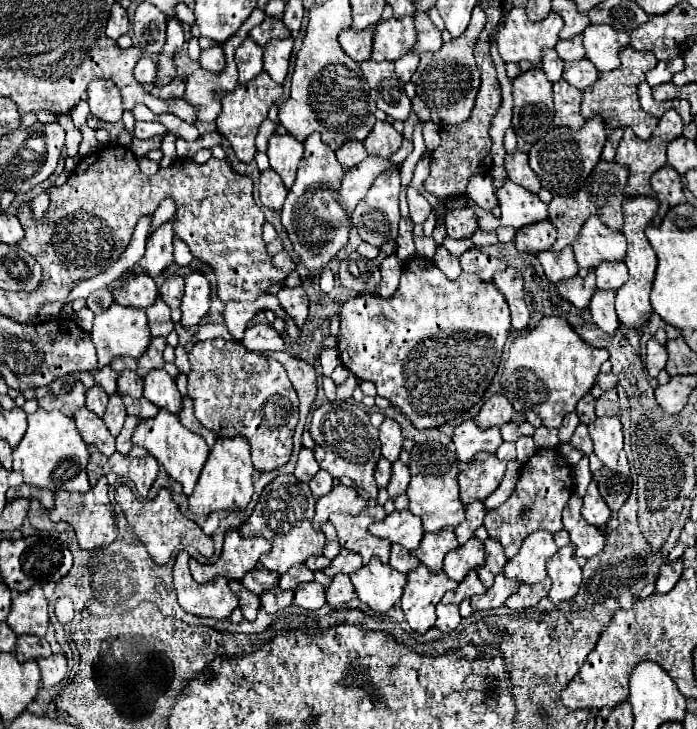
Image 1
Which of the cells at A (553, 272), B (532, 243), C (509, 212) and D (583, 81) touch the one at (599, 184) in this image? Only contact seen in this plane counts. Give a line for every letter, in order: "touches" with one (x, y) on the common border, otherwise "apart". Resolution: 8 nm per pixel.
A: touches (561, 249)
B: touches (555, 230)
C: touches (547, 211)
D: apart

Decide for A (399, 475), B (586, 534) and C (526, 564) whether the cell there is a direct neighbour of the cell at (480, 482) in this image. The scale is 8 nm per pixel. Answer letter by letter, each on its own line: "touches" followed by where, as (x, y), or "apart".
A: apart
B: apart
C: apart

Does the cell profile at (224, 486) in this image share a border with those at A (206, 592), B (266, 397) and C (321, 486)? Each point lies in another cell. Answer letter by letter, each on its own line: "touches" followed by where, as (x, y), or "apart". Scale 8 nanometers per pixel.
A: apart
B: touches (248, 445)
C: apart

